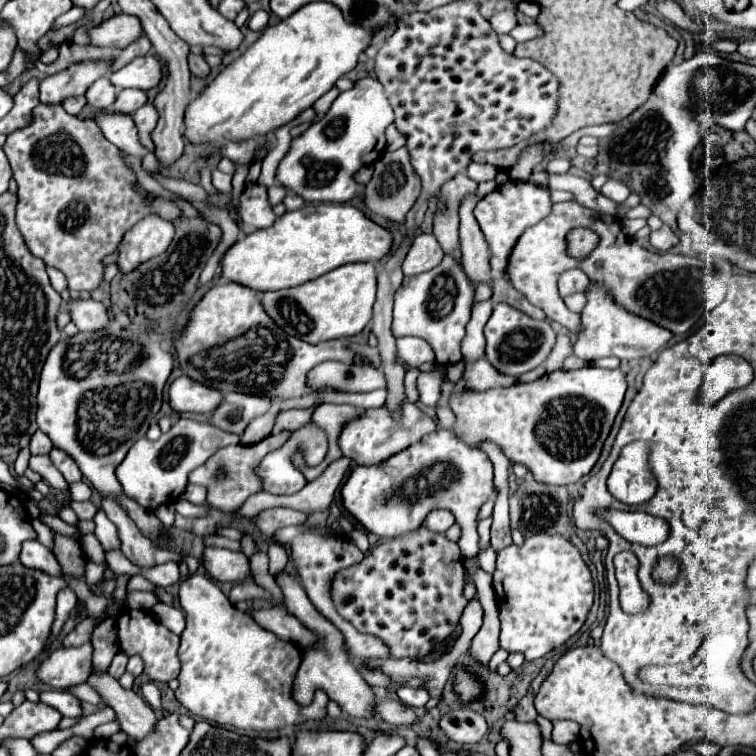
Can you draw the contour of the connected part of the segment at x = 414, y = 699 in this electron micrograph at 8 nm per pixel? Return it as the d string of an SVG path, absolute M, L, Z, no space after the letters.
M410 687L398 689L396 695L400 697L402 703L406 703L406 705L410 705L410 707L424 707L426 701L430 699L424 689L410 689Z

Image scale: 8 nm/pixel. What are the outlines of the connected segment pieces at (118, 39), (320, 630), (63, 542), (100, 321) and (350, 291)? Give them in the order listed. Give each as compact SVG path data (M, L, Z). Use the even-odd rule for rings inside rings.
M114 15L100 25L88 29L90 45L94 47L118 47L124 49L134 43L142 35L142 27L138 17L132 15Z
M278 575L276 581L284 593L284 605L288 607L288 611L294 613L308 629L312 629L320 637L320 641L314 647L304 649L304 659L302 659L300 671L294 681L294 699L300 705L304 705L304 703L308 703L308 695L312 695L312 691L316 691L316 687L322 687L326 691L326 695L332 701L336 701L340 705L340 709L346 711L350 717L364 717L364 719L374 717L376 715L376 695L374 695L372 687L366 685L366 681L362 681L362 675L356 673L358 669L350 663L350 657L344 649L342 633L314 609L314 605L306 597L304 589L298 585L296 577Z
M56 533L54 539L54 555L62 565L64 573L72 573L72 575L82 575L84 573L84 555L82 555L82 547L78 541L68 539L68 537L60 537Z
M94 299L70 301L66 307L70 309L74 325L82 333L102 331L102 329L106 329L110 325L110 313L100 301L94 301Z
M348 263L298 287L262 293L262 307L266 309L270 319L278 327L282 327L286 335L298 337L306 343L322 343L358 335L372 319L374 301L376 273L372 263Z

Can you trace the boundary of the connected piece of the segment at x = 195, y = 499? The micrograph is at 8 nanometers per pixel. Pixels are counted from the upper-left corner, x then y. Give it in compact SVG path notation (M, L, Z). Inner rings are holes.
M189 483L186 491L184 491L184 497L191 503L202 505L206 501L206 488L201 485Z

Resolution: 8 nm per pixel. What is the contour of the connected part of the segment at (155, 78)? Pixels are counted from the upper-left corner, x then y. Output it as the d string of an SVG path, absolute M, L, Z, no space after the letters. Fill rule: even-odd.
M144 55L144 57L136 57L122 69L114 71L110 75L110 83L118 89L134 87L134 89L148 91L160 83L160 77L162 77L162 65L158 57Z

